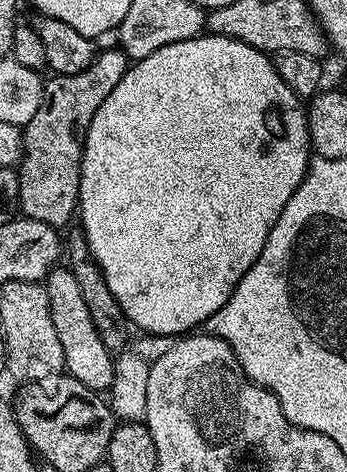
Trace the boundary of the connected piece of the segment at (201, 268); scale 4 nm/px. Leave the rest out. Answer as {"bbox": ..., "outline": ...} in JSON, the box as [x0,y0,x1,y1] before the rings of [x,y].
{"bbox":[77,35,310,339],"outline":[[[198,35],[186,41],[164,45],[159,47],[159,51],[151,51],[151,55],[147,55],[141,61],[133,61],[128,71],[123,75],[123,79],[119,79],[119,83],[115,83],[115,91],[111,91],[111,95],[107,95],[107,99],[103,99],[103,107],[99,107],[91,119],[89,130],[85,136],[85,150],[81,156],[81,178],[79,179],[79,199],[77,200],[79,226],[82,232],[85,233],[90,255],[93,257],[94,264],[101,269],[103,279],[106,280],[111,295],[115,297],[119,307],[125,313],[126,322],[133,327],[138,325],[141,331],[144,331],[146,334],[154,337],[168,337],[170,339],[176,338],[178,335],[188,334],[190,331],[204,326],[208,322],[209,317],[215,315],[215,311],[219,311],[219,307],[223,307],[223,303],[227,303],[227,299],[231,299],[239,279],[243,279],[243,275],[247,275],[247,271],[255,263],[255,259],[259,259],[259,255],[271,235],[271,227],[275,227],[279,215],[283,215],[283,207],[287,207],[287,199],[291,199],[291,195],[295,195],[299,183],[308,173],[310,160],[309,118],[306,106],[303,104],[302,98],[297,97],[295,91],[291,91],[291,87],[287,87],[287,83],[283,83],[283,79],[279,79],[279,71],[275,71],[270,54],[261,53],[255,47],[251,47],[247,43],[239,43],[230,37]]]}

